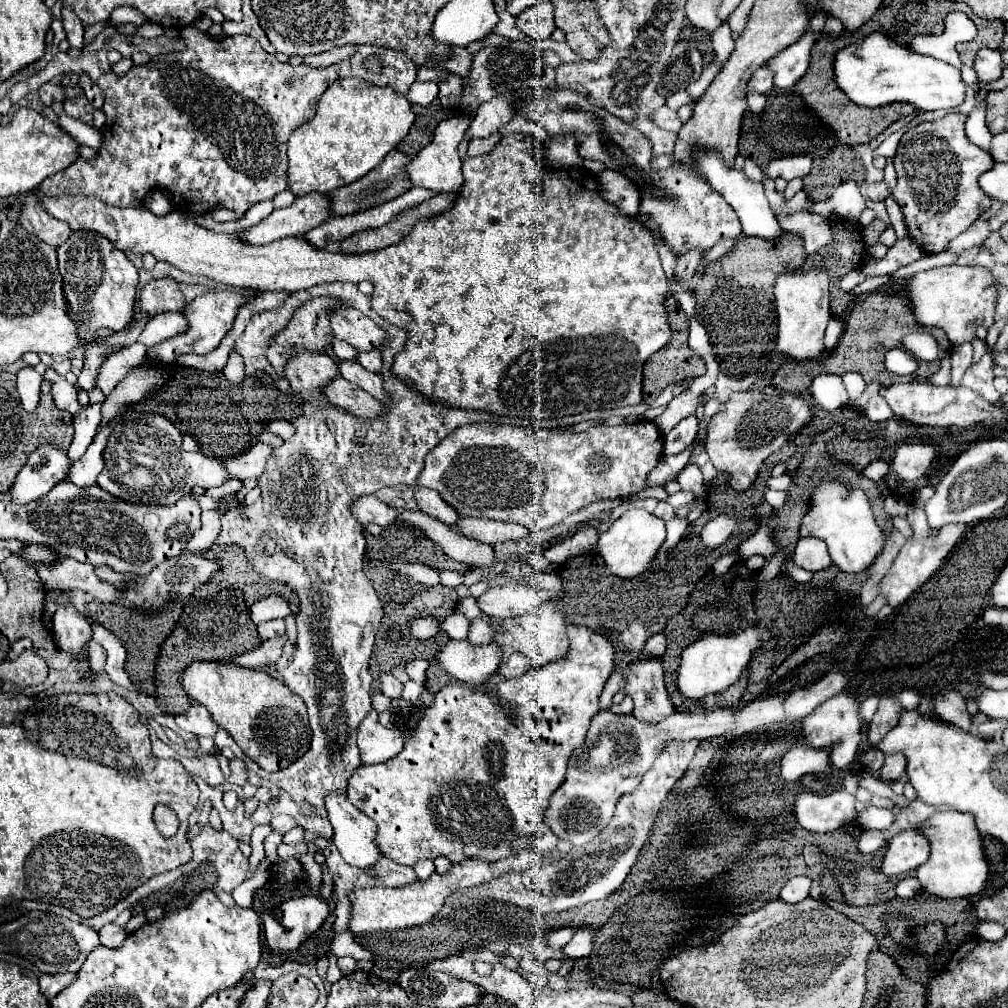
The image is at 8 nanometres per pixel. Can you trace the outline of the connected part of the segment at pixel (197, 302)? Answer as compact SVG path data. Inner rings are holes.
M209 290L201 296L197 296L191 304L185 306L185 316L189 322L189 332L173 338L173 340L165 340L159 346L153 346L147 350L147 354L151 356L151 360L161 360L165 364L173 364L181 354L207 354L211 350L215 350L219 346L219 342L227 336L227 332L233 326L233 320L237 316L237 310L245 304L245 300L251 296L251 292L241 294L237 290Z

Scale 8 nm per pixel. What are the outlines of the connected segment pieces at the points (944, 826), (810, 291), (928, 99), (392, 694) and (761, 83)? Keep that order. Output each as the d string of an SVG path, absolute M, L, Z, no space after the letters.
M955 810L935 812L925 822L917 824L917 830L923 832L931 842L929 860L917 868L917 878L929 894L935 894L939 898L969 898L985 888L985 882L989 878L989 864L983 856L981 836L971 814Z
M797 270L777 278L775 284L775 304L779 310L779 332L775 352L783 358L797 362L815 360L825 352L823 334L827 322L831 320L829 312L829 278L825 270Z
M873 32L871 36L865 38L865 42L861 46L849 46L843 48L843 52L837 52L835 56L835 78L839 88L859 106L867 106L867 108L877 108L877 106L885 106L891 102L909 102L915 104L921 112L935 112L935 110L953 110L959 104L963 104L965 100L965 84L961 80L961 72L959 68L935 60L931 56L923 56L917 54L913 50L907 50L903 46L897 46L891 38L883 36L881 32Z
M391 672L381 674L379 682L381 682L381 692L383 692L385 696L389 696L389 698L399 698L399 694L401 694L401 682L399 682Z
M761 66L749 80L749 90L757 90L761 94L767 94L773 88L773 72L767 66Z

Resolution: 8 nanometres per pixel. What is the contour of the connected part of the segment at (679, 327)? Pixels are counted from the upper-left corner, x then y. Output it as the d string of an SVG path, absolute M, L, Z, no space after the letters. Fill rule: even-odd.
M673 306L669 310L669 324L673 328L673 336L671 342L667 344L667 348L661 348L659 352L655 352L643 368L643 402L645 404L653 404L655 398L661 394L661 390L669 384L681 384L687 382L689 378L697 378L705 374L705 360L693 352L687 344L687 334L689 334L689 320L685 316L685 312L679 306Z

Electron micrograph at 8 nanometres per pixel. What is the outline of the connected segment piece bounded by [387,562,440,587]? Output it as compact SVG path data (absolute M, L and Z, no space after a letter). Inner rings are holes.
M387 562L387 567L408 575L414 582L425 586L433 587L440 583L439 572L422 563L403 564Z

